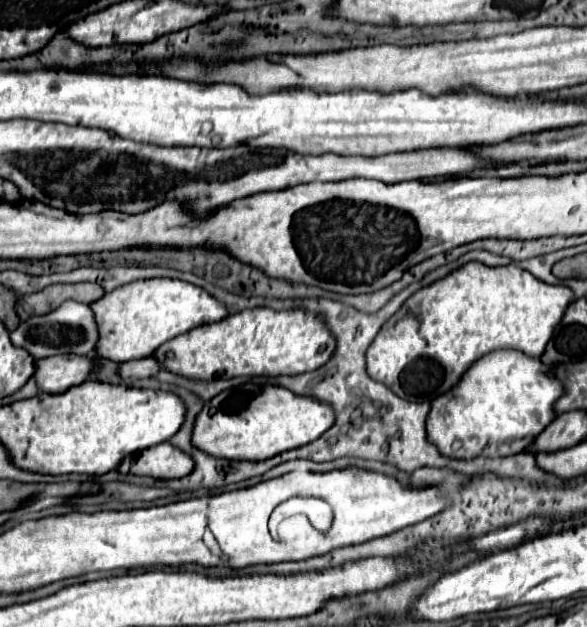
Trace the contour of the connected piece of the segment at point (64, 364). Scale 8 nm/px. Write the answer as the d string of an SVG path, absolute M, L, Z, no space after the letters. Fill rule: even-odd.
M60 354L52 358L36 360L36 386L48 394L66 392L70 386L76 386L90 378L98 356L86 358L76 354Z

